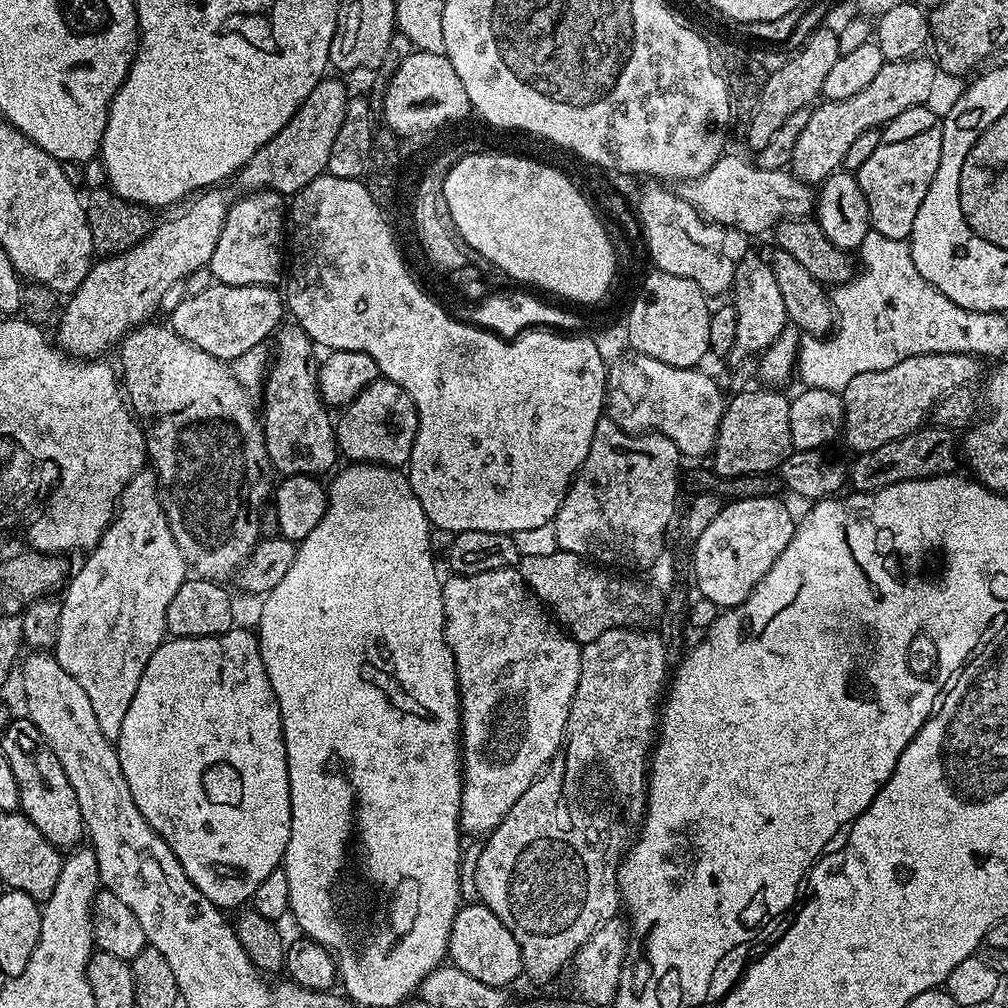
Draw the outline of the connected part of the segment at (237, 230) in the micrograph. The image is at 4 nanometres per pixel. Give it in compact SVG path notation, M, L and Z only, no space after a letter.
M257 189L239 204L231 203L218 243L208 265L213 279L224 285L275 285L282 268L282 232L286 230L286 202L279 192Z

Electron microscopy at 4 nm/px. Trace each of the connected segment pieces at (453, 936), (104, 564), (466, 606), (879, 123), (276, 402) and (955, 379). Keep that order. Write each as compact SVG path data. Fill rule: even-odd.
M468 902L457 908L450 926L448 956L455 967L470 974L470 978L478 978L478 982L489 984L491 988L508 986L516 975L521 975L524 966L518 942L514 942L514 934L502 926L498 914L479 902Z
M151 467L141 468L130 478L123 491L120 518L112 529L104 532L86 559L88 561L77 572L75 569L63 589L54 655L62 670L86 690L86 698L90 698L90 706L94 706L98 718L98 727L108 740L115 742L120 737L122 718L126 718L126 710L130 710L134 690L138 690L138 682L142 682L146 662L150 662L154 650L166 639L166 610L170 598L178 594L186 579L186 565L160 505L156 473Z
M519 567L449 577L442 584L444 640L452 651L460 687L460 830L484 838L499 826L502 818L510 814L510 806L514 806L514 802L518 802L518 798L522 798L522 794L526 794L532 783L557 759L564 733L568 731L572 699L578 690L581 645L556 623L540 599L528 589Z
M921 54L913 56L911 60L889 60L884 63L882 70L878 70L878 75L870 81L870 86L858 90L858 94L850 94L850 98L845 100L824 100L817 103L812 108L810 122L806 122L806 127L802 129L802 134L798 136L798 143L794 146L791 171L801 180L813 186L819 185L843 165L846 150L850 150L850 142L854 142L854 138L858 138L858 134L866 134L866 130L871 128L883 129L883 124L891 125L892 120L898 118L898 114L911 108L927 105L929 103L927 100L931 98L932 91L936 88L938 68L929 57L929 61L926 57L927 55Z
M299 326L291 327L281 327L275 333L277 352L274 352L274 359L266 373L266 383L262 388L262 427L268 462L275 471L276 468L280 471L281 477L320 478L323 477L323 472L331 473L337 467L336 429L333 417L328 417L329 405L320 397L317 349L308 334Z
M922 354L898 362L898 366L890 366L890 370L874 370L850 378L842 393L842 440L853 448L853 453L859 454L908 436L929 419L932 407L942 397L971 385L971 380L980 372L980 364L977 357L966 354Z

